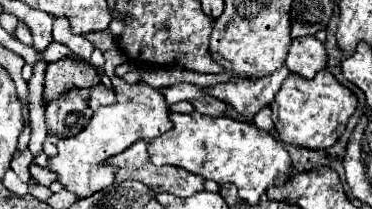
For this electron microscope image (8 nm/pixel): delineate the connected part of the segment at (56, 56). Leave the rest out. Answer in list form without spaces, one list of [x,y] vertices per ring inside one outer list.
[[[52,42],[50,48],[46,48],[46,52],[44,52],[44,60],[46,62],[54,62],[54,60],[60,60],[60,58],[66,58],[68,54],[70,54],[70,50],[64,44]]]

